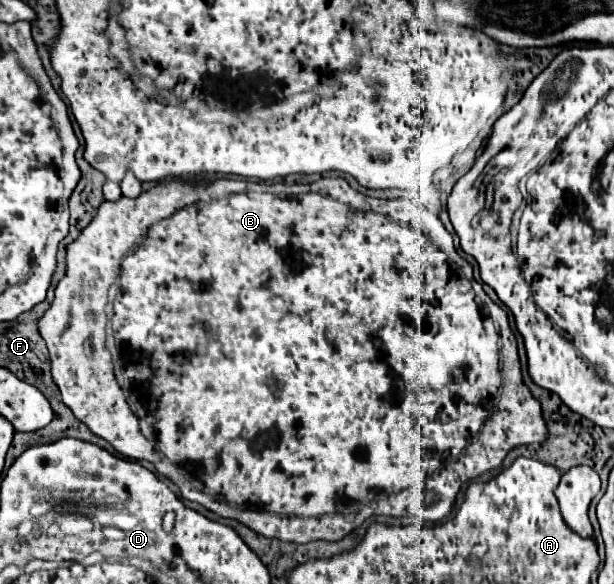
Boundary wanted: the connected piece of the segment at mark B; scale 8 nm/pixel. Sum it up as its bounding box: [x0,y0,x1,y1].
[38,178,546,544]

